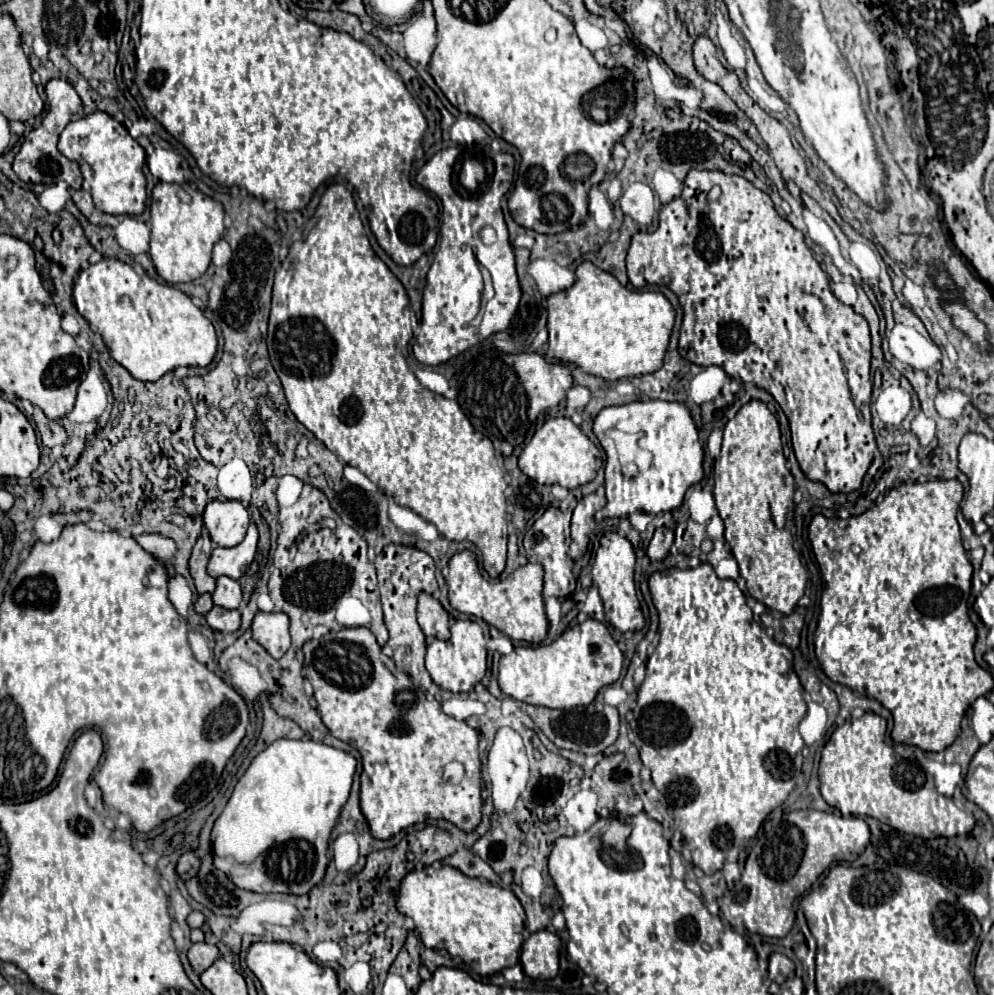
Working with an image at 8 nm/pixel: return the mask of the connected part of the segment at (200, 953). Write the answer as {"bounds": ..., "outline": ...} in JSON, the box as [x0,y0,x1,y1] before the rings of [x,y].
{"bounds":[188,942,220,974],"outline":[[[206,942],[192,944],[188,950],[188,960],[190,960],[194,972],[198,972],[198,974],[202,974],[206,968],[210,968],[218,956],[220,956],[218,948],[214,944],[206,944]]]}

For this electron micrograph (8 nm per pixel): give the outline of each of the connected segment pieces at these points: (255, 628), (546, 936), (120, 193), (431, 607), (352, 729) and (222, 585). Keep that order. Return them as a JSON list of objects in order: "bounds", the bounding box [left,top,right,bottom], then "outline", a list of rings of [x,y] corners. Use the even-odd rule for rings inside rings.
[{"bounds":[252,612,290,658],"outline":[[[258,612],[252,624],[252,638],[260,642],[270,656],[280,658],[290,648],[290,620],[284,612]]]},{"bounds":[520,930,560,978],"outline":[[[550,930],[532,934],[522,944],[520,966],[530,978],[554,978],[560,968],[560,938]]]},{"bounds":[58,112,146,216],"outline":[[[92,112],[70,122],[60,134],[58,150],[78,162],[84,180],[90,184],[94,204],[104,214],[132,214],[138,216],[146,208],[146,178],[144,178],[144,148],[128,134],[124,124],[116,122],[106,112]]]},{"bounds":[418,592,450,640],"outline":[[[426,592],[418,596],[418,624],[426,636],[440,638],[440,640],[448,640],[450,636],[448,612],[434,596]]]},{"bounds":[306,626,482,840],"outline":[[[360,626],[360,628],[342,628],[340,632],[330,632],[328,636],[320,638],[320,640],[310,640],[310,642],[306,642],[306,644],[308,644],[306,678],[310,680],[310,684],[312,684],[312,688],[314,688],[314,698],[316,698],[316,702],[318,702],[318,714],[322,716],[322,722],[328,726],[328,730],[330,730],[338,740],[348,742],[348,744],[350,744],[352,748],[356,748],[356,750],[360,752],[360,756],[362,756],[362,766],[364,766],[364,770],[362,770],[362,776],[360,776],[360,806],[362,806],[362,812],[364,812],[364,816],[366,816],[366,820],[368,820],[368,824],[370,824],[372,836],[374,836],[374,838],[380,838],[380,840],[388,840],[388,838],[392,838],[394,834],[398,834],[400,830],[404,830],[404,828],[408,828],[408,826],[414,826],[414,824],[420,824],[420,822],[424,822],[424,820],[428,820],[428,818],[436,818],[436,820],[438,820],[438,818],[444,818],[444,820],[456,824],[460,830],[472,832],[472,830],[480,824],[480,820],[482,820],[482,774],[480,774],[480,746],[478,746],[478,744],[480,744],[480,734],[478,734],[478,730],[470,728],[466,722],[458,722],[458,720],[454,720],[452,716],[446,716],[446,714],[442,712],[442,706],[440,706],[436,700],[428,700],[426,694],[424,694],[420,688],[416,688],[416,686],[412,684],[412,680],[394,666],[392,658],[388,658],[388,656],[382,654],[382,648],[380,648],[380,644],[376,642],[376,636],[370,632],[370,628],[364,628],[364,626]],[[396,724],[404,724],[404,726],[406,726],[406,730],[402,732],[402,736],[396,734]],[[448,762],[460,762],[460,764],[464,766],[464,778],[462,778],[460,784],[450,784],[450,782],[444,780],[442,774],[444,774],[444,766],[446,766]]]},{"bounds":[212,576,242,610],"outline":[[[220,576],[216,582],[216,590],[214,590],[212,598],[214,598],[216,606],[228,608],[228,610],[238,608],[238,604],[242,602],[242,590],[240,590],[238,580],[232,580],[228,576]]]}]

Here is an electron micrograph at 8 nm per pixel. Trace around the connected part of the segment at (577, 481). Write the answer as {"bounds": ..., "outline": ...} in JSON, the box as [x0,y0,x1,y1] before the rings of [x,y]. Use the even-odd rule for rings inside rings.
{"bounds":[518,418,602,490],"outline":[[[550,418],[526,444],[518,458],[518,466],[530,480],[538,484],[560,484],[572,490],[596,478],[596,472],[602,466],[602,458],[600,450],[570,418]]]}

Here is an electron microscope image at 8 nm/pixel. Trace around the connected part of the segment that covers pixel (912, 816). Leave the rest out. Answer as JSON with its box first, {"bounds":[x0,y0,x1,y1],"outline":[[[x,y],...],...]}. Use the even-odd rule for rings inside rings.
{"bounds":[820,712,960,840],"outline":[[[866,712],[862,718],[848,718],[842,726],[838,726],[830,740],[826,742],[820,758],[820,792],[826,804],[838,808],[844,816],[870,816],[876,818],[900,832],[922,836],[926,840],[934,838],[952,838],[958,834],[958,814],[960,808],[952,802],[952,798],[940,796],[934,788],[934,778],[926,776],[922,766],[914,760],[914,756],[902,756],[894,748],[886,744],[886,720],[874,712]]]}

